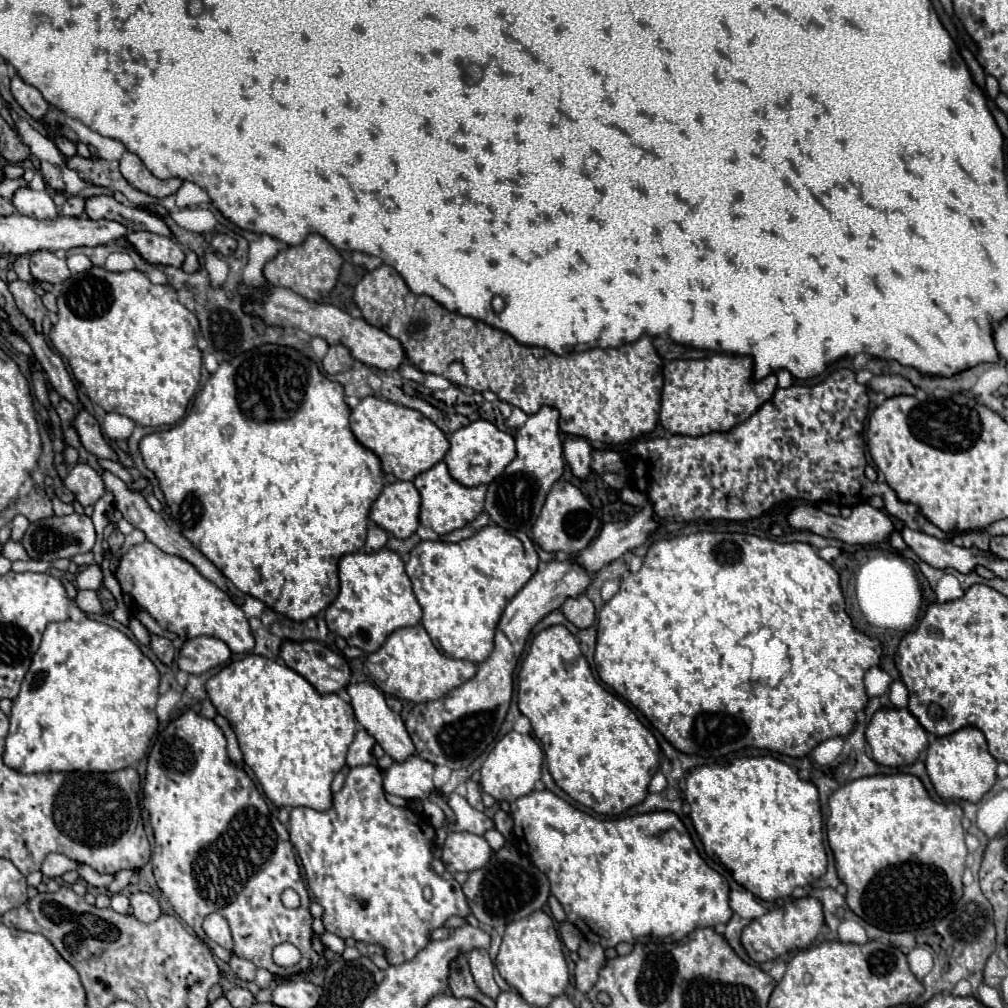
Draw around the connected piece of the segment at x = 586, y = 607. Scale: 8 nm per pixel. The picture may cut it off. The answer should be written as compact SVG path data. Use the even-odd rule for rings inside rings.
M580 595L580 597L574 597L574 599L566 599L564 605L562 605L562 613L578 629L590 627L594 623L594 619L596 619L596 609L594 609L592 601L586 595Z

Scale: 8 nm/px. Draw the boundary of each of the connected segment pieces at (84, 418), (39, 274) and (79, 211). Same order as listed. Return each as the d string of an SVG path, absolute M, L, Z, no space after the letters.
M80 411L78 417L72 423L74 423L74 427L76 427L78 435L80 435L80 441L84 443L84 447L90 453L94 453L98 459L118 461L116 451L106 443L106 439L102 437L102 431L100 431L98 421L88 411Z
M36 251L30 255L30 271L38 281L48 281L52 285L62 283L70 277L66 259L60 259L52 251Z
M74 195L74 197L68 197L68 201L64 203L62 207L62 215L70 215L70 217L80 217L84 215L84 199Z

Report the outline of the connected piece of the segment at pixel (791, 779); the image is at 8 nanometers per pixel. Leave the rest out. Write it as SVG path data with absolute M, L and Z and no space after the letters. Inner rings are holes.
M758 755L758 757L742 757L733 760L729 765L702 765L696 767L688 773L686 777L686 801L690 803L692 811L690 811L690 819L696 827L696 833L706 849L708 855L716 855L730 871L732 877L736 879L736 883L740 883L744 889L748 889L750 893L754 893L758 899L762 901L778 901L778 899L788 899L792 895L792 891L796 887L806 887L814 881L818 881L824 873L826 873L826 849L824 849L824 835L822 835L822 811L818 805L818 789L812 781L802 781L798 777L798 773L786 765L784 761L772 757L772 755Z

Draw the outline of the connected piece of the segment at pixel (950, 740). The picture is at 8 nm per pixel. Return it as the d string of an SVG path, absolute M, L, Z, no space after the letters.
M964 727L956 733L938 737L926 751L926 771L942 799L966 799L978 803L996 783L998 761L988 753L986 737L976 727Z

